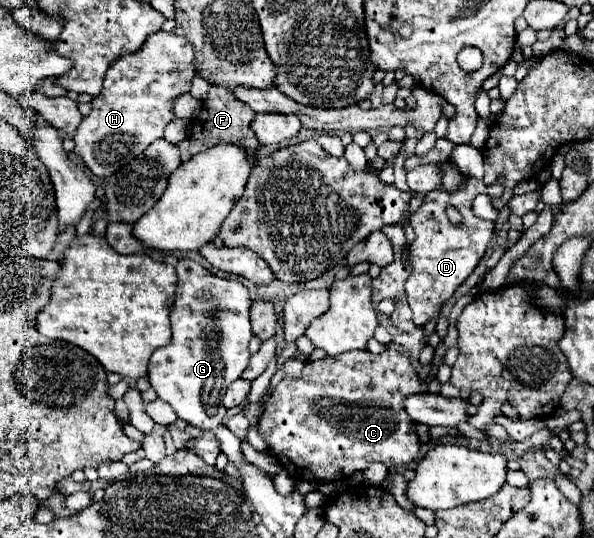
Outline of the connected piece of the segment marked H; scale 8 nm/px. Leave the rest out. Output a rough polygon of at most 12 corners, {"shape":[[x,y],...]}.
{"shape":[[158,30],[106,72],[76,154],[108,178],[174,120],[194,46]]}

